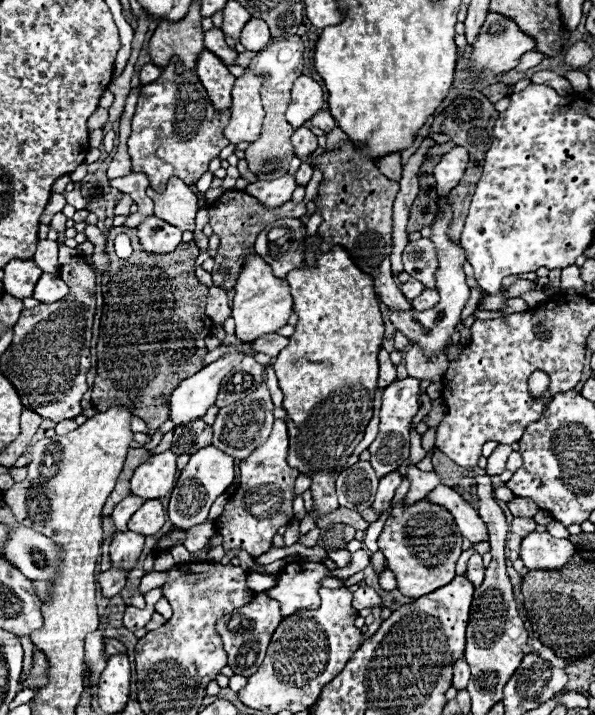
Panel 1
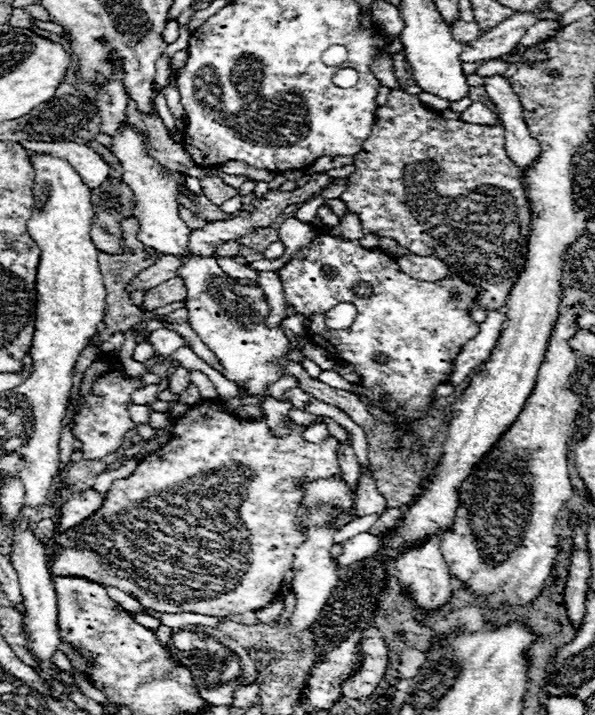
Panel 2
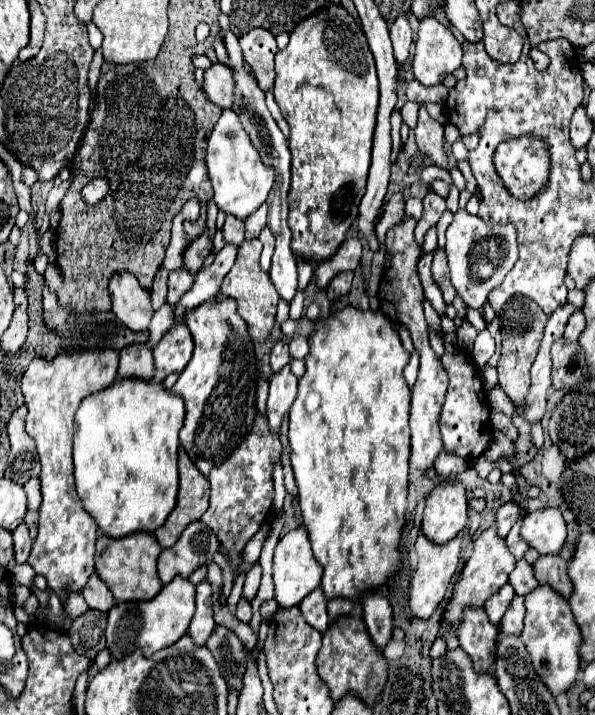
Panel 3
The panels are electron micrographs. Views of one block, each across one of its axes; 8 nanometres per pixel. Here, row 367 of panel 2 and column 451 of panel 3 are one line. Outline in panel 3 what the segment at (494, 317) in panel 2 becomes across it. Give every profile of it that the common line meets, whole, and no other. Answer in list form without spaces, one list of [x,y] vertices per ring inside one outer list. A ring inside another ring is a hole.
[[[442,450],[436,464],[434,464],[434,468],[444,480],[452,480],[458,474],[468,470],[468,462],[464,458],[460,458],[460,456],[454,456],[454,454],[448,454],[448,452]]]

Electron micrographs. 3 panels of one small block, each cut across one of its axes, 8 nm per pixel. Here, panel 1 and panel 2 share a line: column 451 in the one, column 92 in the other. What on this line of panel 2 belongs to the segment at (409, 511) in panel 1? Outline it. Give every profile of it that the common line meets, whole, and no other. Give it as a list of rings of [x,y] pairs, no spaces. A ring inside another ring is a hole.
[[[204,400],[202,404],[188,406],[188,410],[174,422],[170,428],[170,442],[166,442],[160,450],[152,452],[150,456],[142,458],[136,466],[136,470],[122,480],[114,480],[112,488],[106,492],[102,506],[86,518],[80,526],[74,526],[52,540],[42,542],[46,556],[48,556],[48,570],[54,576],[76,576],[76,578],[86,578],[92,582],[98,582],[102,586],[114,586],[132,598],[136,598],[144,608],[152,608],[156,612],[166,612],[166,614],[182,614],[182,612],[194,612],[202,616],[212,616],[212,618],[230,618],[234,614],[244,614],[244,612],[256,612],[264,608],[268,602],[272,602],[282,588],[284,582],[284,572],[292,569],[294,562],[294,552],[296,548],[306,542],[306,536],[298,530],[304,526],[326,526],[332,518],[336,518],[336,510],[332,506],[312,506],[308,510],[300,508],[298,504],[304,498],[302,484],[304,482],[314,482],[320,478],[340,478],[342,468],[338,464],[338,440],[334,436],[326,436],[322,442],[306,442],[302,438],[304,430],[308,426],[300,424],[290,424],[290,432],[284,438],[276,438],[270,434],[270,426],[264,418],[240,418],[236,412],[222,410],[220,402],[210,402]]]

